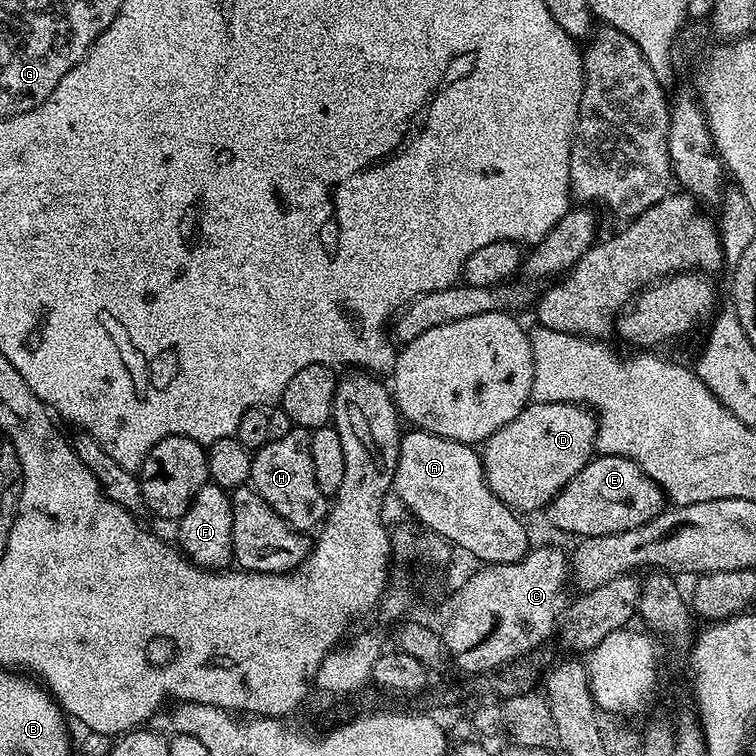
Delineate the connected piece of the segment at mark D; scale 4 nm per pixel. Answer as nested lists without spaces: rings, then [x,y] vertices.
[[[550,402],[549,404],[529,403],[521,410],[518,418],[506,422],[502,430],[498,430],[482,445],[482,459],[484,473],[488,479],[488,488],[502,503],[517,513],[536,512],[547,509],[548,503],[560,493],[593,459],[596,447],[596,426],[598,420],[587,407],[579,404],[563,404]]]

